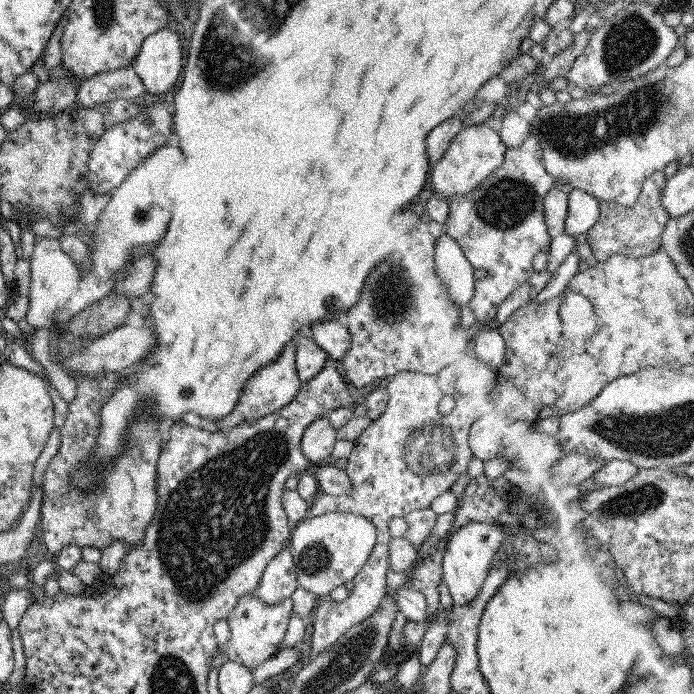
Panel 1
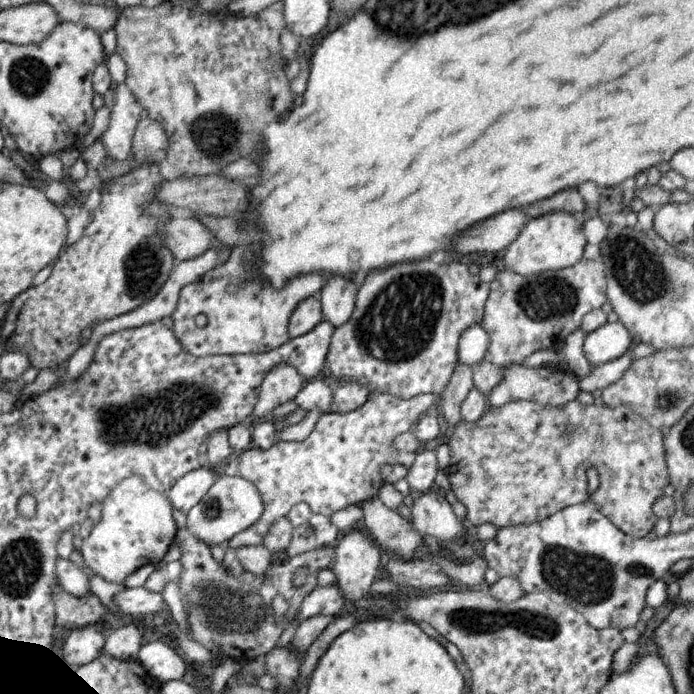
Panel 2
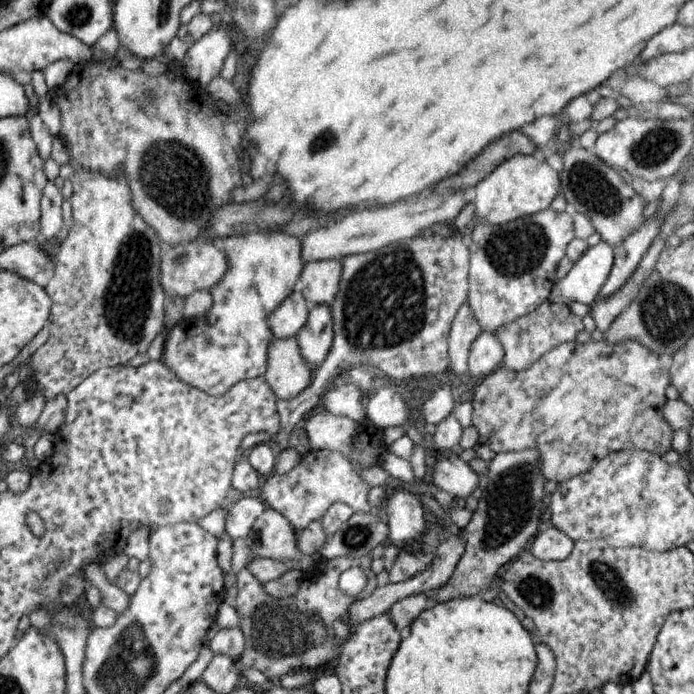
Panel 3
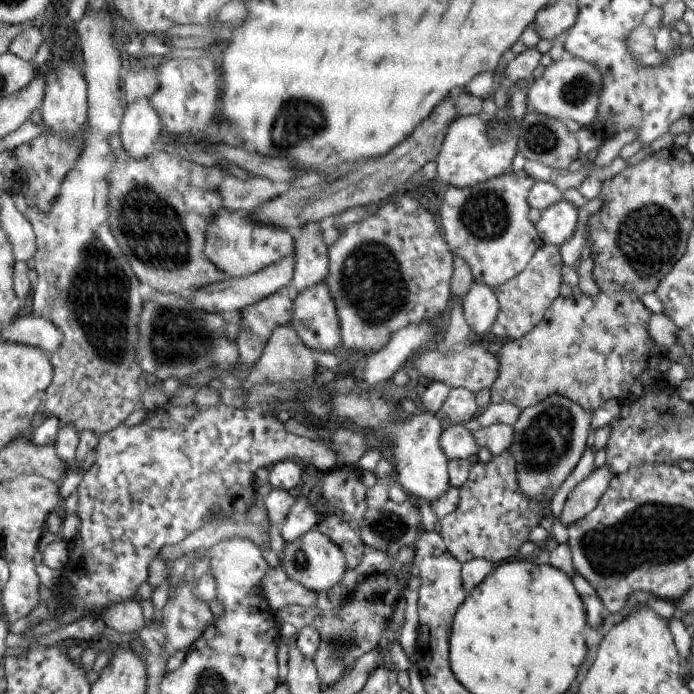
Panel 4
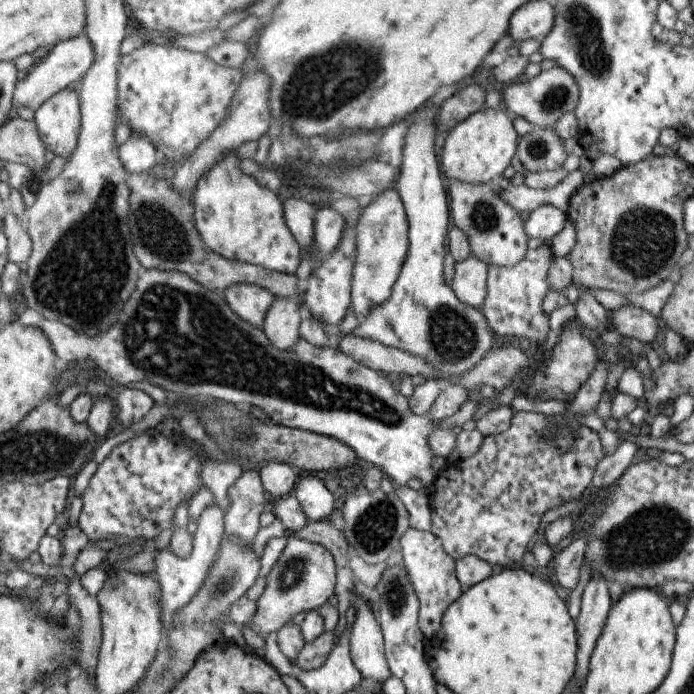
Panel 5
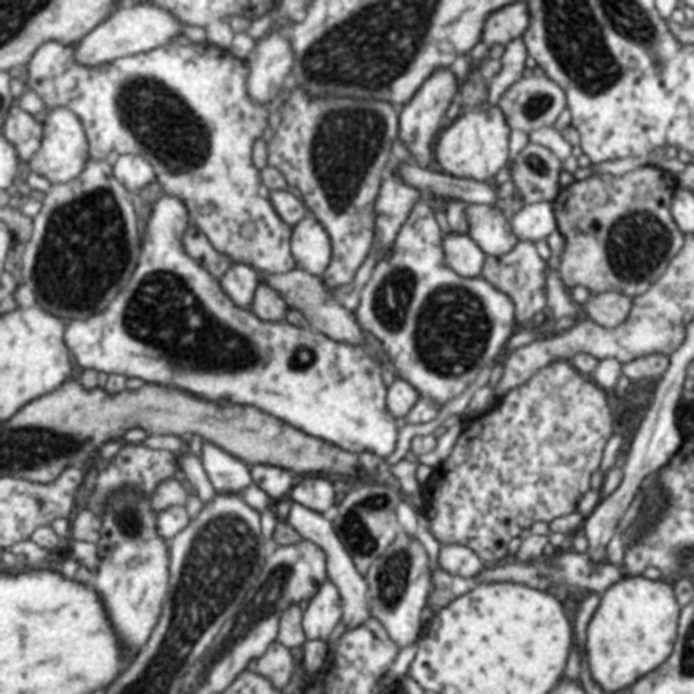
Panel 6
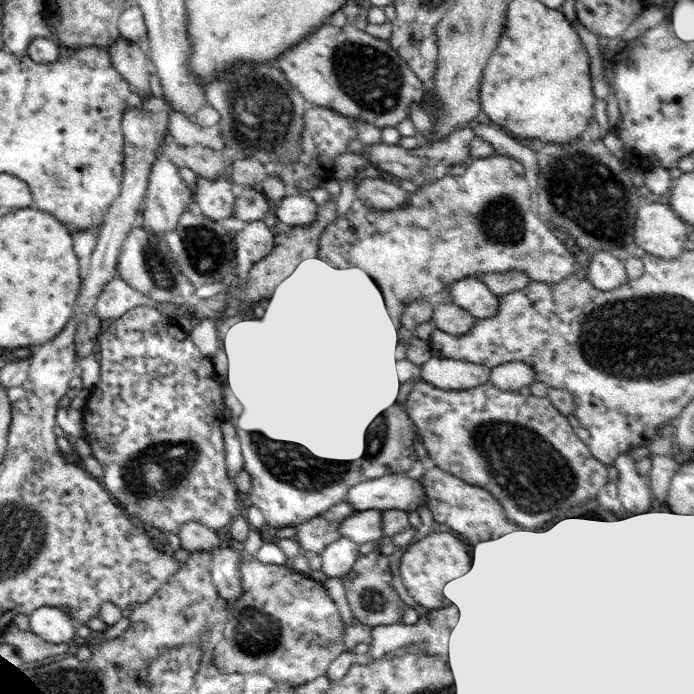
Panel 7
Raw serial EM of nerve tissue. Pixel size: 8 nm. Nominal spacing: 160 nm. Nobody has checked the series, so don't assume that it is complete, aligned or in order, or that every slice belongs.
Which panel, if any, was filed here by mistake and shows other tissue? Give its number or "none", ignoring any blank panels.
none

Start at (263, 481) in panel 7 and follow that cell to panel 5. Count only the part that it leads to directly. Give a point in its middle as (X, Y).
(423, 317)

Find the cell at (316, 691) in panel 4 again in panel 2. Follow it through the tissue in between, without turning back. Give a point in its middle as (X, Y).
(127, 643)

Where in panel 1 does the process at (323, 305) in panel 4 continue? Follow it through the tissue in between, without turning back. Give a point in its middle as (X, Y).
(128, 662)

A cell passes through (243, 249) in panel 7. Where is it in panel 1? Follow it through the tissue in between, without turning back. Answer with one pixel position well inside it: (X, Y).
(280, 583)

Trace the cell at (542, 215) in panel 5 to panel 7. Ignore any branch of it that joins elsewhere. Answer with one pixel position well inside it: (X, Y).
(335, 560)

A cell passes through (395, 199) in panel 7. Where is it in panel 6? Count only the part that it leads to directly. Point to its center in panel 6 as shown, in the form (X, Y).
(229, 474)

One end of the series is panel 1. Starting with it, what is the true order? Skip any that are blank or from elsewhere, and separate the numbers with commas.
1, 2, 3, 4, 5, 6, 7

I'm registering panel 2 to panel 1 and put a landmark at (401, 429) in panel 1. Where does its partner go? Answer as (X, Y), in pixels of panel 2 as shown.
(355, 438)

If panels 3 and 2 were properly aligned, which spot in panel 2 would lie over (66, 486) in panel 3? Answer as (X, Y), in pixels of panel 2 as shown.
(39, 408)

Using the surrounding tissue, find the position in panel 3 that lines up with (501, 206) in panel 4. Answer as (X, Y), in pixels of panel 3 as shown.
(530, 246)

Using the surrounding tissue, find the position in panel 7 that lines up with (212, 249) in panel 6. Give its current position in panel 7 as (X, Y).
(507, 298)

